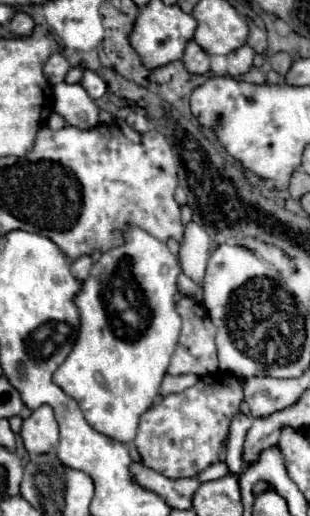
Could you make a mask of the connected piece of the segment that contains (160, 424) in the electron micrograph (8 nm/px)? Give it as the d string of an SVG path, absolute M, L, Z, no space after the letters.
M211 373L181 393L165 395L159 405L141 415L135 445L141 461L169 479L187 479L219 461L219 449L229 423L243 401L243 385L231 373Z

